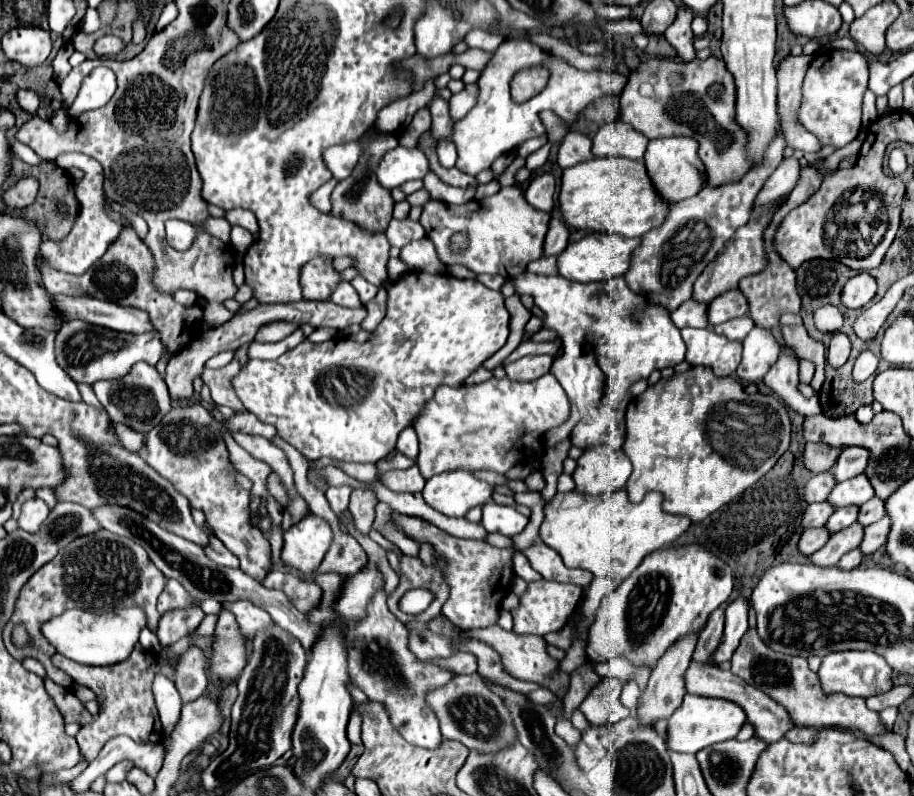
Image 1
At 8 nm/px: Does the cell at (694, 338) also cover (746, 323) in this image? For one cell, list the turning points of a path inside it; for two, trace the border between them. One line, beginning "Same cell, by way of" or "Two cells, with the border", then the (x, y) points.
Two cells, with the border (713, 329), (718, 335), (726, 337), (726, 339), (730, 339), (730, 341), (743, 342)

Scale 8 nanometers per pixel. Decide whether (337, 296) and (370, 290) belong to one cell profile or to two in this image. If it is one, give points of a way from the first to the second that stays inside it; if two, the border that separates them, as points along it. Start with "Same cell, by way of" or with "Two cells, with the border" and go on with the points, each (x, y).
Two cells, with the border (350, 283), (352, 284), (352, 287), (354, 287), (354, 289), (356, 289), (356, 291), (358, 292), (360, 301), (363, 304)

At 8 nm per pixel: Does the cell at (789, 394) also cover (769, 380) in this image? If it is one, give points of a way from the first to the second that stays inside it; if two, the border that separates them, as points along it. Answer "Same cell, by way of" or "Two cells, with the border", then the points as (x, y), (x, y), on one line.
Same cell, by way of (779, 385)

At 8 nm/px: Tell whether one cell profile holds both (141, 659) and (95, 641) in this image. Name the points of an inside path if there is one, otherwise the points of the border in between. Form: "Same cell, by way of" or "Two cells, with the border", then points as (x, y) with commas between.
Two cells, with the border (55, 653), (62, 654), (64, 657), (82, 665), (108, 666), (125, 661), (139, 643)

